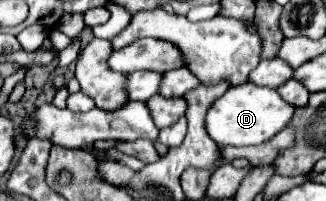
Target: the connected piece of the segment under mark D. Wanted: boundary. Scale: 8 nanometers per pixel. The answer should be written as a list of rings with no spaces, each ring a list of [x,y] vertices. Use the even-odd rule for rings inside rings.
[[[256,84],[230,86],[206,112],[206,132],[218,146],[256,146],[274,138],[292,118],[294,106],[284,102],[276,90]]]

